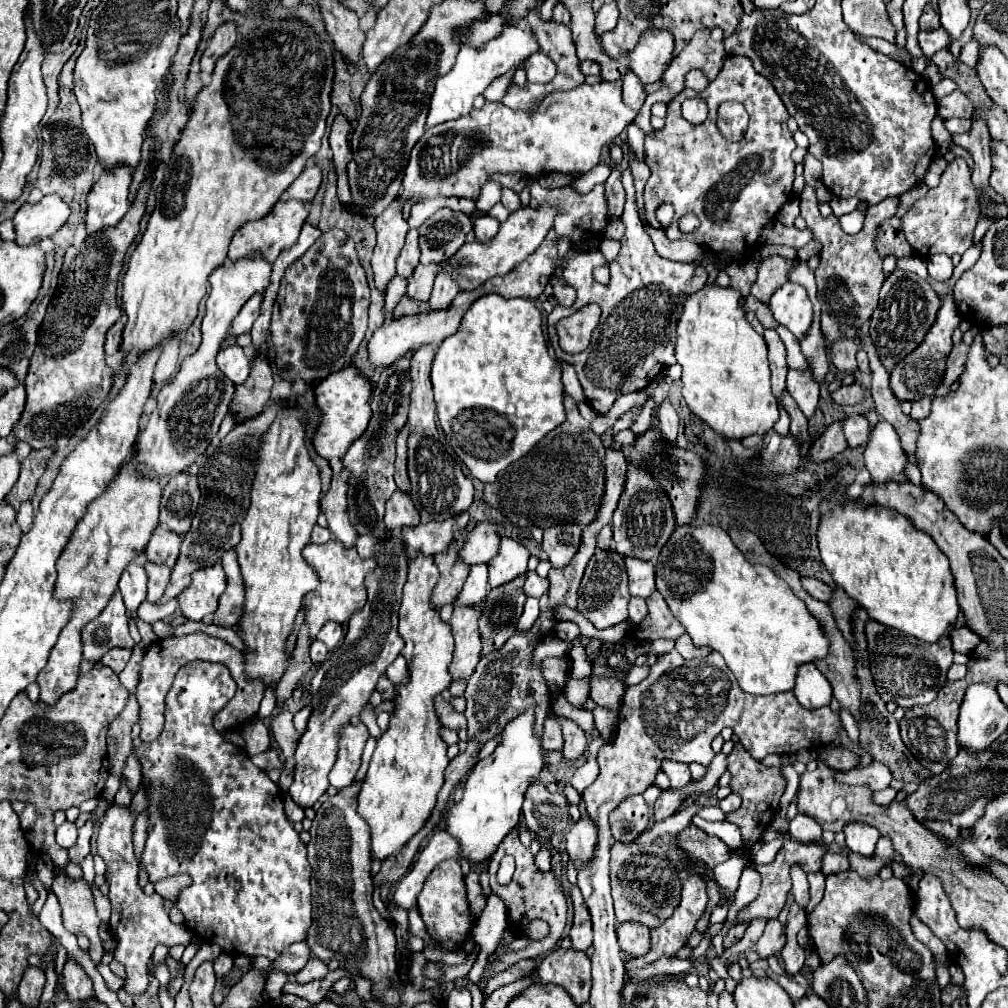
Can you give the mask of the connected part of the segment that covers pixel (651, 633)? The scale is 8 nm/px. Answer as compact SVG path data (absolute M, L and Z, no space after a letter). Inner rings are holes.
M654 591L652 597L646 599L648 615L634 627L634 641L646 643L656 639L678 639L686 633L686 629L672 617L664 597Z

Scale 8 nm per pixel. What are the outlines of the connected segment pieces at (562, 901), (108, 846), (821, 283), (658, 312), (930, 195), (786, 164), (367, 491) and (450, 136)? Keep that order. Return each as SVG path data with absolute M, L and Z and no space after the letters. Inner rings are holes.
M514 829L512 833L508 833L508 837L504 837L504 841L498 845L496 853L490 857L490 863L488 863L488 869L490 869L490 885L492 885L492 893L496 893L498 897L502 897L508 905L508 917L514 921L514 925L518 929L524 929L532 919L544 919L548 921L550 925L550 935L542 941L532 941L524 951L510 951L510 953L504 953L500 955L498 959L490 959L490 971L488 975L496 975L498 971L504 971L508 969L510 965L514 965L516 961L520 959L532 959L532 957L538 957L542 953L548 953L556 947L558 939L562 937L562 929L566 925L566 897L564 897L564 891L562 887L556 885L556 879L552 873L540 873L534 865L534 855L530 853L530 849L526 849L522 843L520 843L520 837L518 837L518 831ZM504 855L512 855L516 859L516 871L514 871L514 877L508 885L500 885L496 881L496 871L500 867L500 859Z
M112 805L106 809L104 817L102 817L102 823L98 827L98 837L96 837L96 849L98 849L98 855L104 859L108 871L106 871L106 883L110 887L110 903L112 903L112 917L110 917L110 931L114 935L114 941L116 941L116 951L114 951L114 959L118 963L122 963L126 967L126 983L124 983L124 991L130 993L130 995L142 995L146 993L148 989L148 961L156 949L156 945L190 945L192 941L192 931L186 927L186 925L174 925L168 917L168 913L164 911L164 903L162 903L162 897L160 895L146 895L140 887L138 887L138 859L134 855L134 843L132 843L132 837L134 837L134 823L136 823L136 817L132 815L130 807L120 807L120 805Z
M806 185L800 195L800 215L806 219L814 239L822 245L816 283L818 299L822 301L822 333L830 345L838 339L854 339L858 329L868 323L870 315L878 307L878 293L886 275L882 271L884 257L876 249L876 239L880 235L880 223L896 215L898 203L900 197L888 197L876 205L870 205L864 229L856 235L848 235L842 231L840 221L834 215L820 215L816 191L810 185Z
M630 167L622 171L622 183L626 189L626 207L622 213L622 221L626 225L626 243L622 245L618 259L610 263L610 283L602 285L594 279L594 269L606 265L602 253L588 251L572 257L564 269L564 279L576 289L578 297L570 309L554 309L548 315L548 337L556 355L574 365L584 395L598 413L606 413L620 395L648 387L658 375L676 363L674 337L684 297L688 297L688 293L696 293L696 289L702 289L708 281L708 273L702 265L668 261L656 253L654 243L650 235L644 233L638 217L634 175ZM588 303L600 305L600 325L592 333L592 341L586 351L568 355L558 347L554 323L558 323L562 317L574 315Z
M956 157L948 163L946 171L942 173L940 185L930 189L922 199L918 199L912 209L902 217L902 229L912 243L914 251L920 257L930 257L936 253L964 253L972 247L972 233L978 223L976 213L976 189L970 181L970 167L962 157Z
M740 55L726 57L718 77L698 95L708 105L708 119L700 125L684 123L680 105L690 97L690 89L680 91L668 103L664 129L656 131L654 137L646 137L646 165L652 169L644 189L646 219L650 219L652 227L660 227L656 209L662 203L672 203L676 215L666 229L668 239L688 239L714 253L748 259L758 245L762 227L776 217L778 209L792 195L794 163L790 153L796 149L796 143L786 127L790 115L776 89L768 85L768 79L760 77L752 69L752 61ZM724 101L742 103L750 115L748 131L740 143L726 141L716 127L718 107ZM688 213L698 215L700 227L692 233L682 233L678 221Z
M410 353L408 357L402 357L400 361L396 361L396 365L392 365L392 369L384 369L378 377L378 383L372 391L372 417L370 423L364 431L362 437L358 437L350 449L346 451L342 465L344 469L350 471L348 477L348 513L350 513L350 521L354 525L354 529L364 535L364 533L372 533L376 529L384 527L384 505L388 501L388 497L392 497L392 493L396 491L396 483L394 483L394 457L396 457L396 435L400 433L400 429L404 427L406 419L408 419L408 401L410 401L410 377L408 377L408 369L410 369Z
M604 81L604 83L582 83L570 91L548 93L532 111L510 109L502 101L486 101L482 109L472 109L468 117L446 121L442 125L426 129L420 141L414 145L406 175L402 179L402 191L396 201L404 207L414 195L420 199L434 197L466 197L476 201L482 185L494 173L522 173L528 179L536 179L548 173L586 173L600 161L604 145L612 143L628 123L632 123L636 111L622 103L622 81Z

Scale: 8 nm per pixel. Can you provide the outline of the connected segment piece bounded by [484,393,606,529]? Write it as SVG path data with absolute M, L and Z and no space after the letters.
M566 393L564 395L566 421L550 431L544 439L538 441L534 449L530 449L524 457L510 463L494 483L484 485L484 501L502 511L514 525L518 527L552 527L558 523L578 523L580 527L588 525L596 517L596 509L600 505L600 497L604 493L604 445L598 435L592 433L590 423L580 415L576 401Z

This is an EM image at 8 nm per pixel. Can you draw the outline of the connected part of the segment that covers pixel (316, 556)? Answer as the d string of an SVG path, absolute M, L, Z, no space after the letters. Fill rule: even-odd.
M330 539L324 545L306 545L302 549L302 557L308 561L308 565L316 571L320 585L308 593L302 601L304 607L304 623L310 629L310 637L316 637L318 631L322 629L322 625L326 621L338 621L338 623L346 623L348 617L354 613L354 609L362 609L364 601L366 601L366 589L364 589L364 577L368 571L372 571L372 565L376 565L370 559L362 559L356 553L356 547L346 549L344 545L340 545L340 541Z

